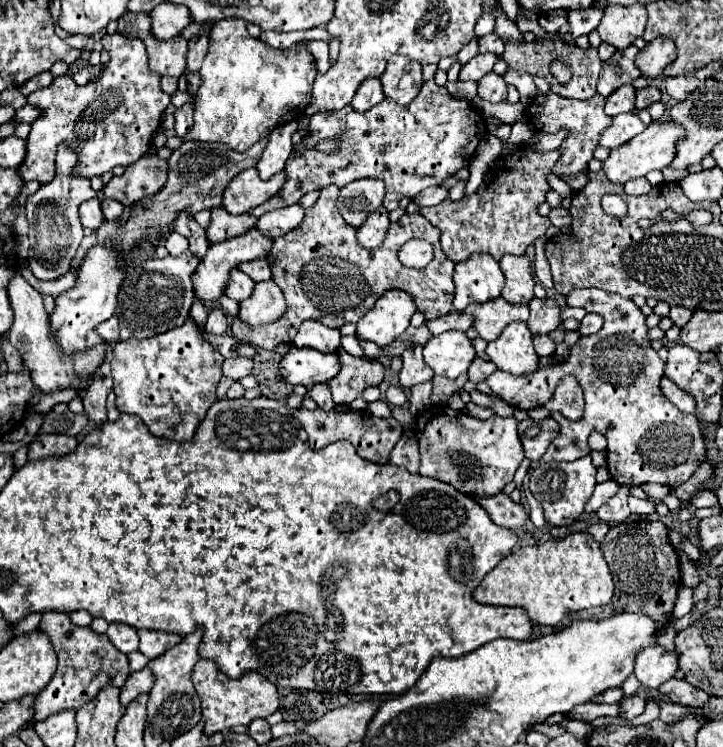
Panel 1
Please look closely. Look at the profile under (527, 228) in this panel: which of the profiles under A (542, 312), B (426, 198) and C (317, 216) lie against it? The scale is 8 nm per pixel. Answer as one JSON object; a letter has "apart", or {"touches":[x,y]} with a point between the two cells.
{"A":"apart","B":{"touches":[436,204]},"C":{"touches":[439,236]}}

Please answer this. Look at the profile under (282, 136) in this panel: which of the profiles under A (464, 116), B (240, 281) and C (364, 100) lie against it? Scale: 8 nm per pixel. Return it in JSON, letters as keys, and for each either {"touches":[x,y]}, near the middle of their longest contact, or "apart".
{"A":{"touches":[286,161]},"B":"apart","C":"apart"}

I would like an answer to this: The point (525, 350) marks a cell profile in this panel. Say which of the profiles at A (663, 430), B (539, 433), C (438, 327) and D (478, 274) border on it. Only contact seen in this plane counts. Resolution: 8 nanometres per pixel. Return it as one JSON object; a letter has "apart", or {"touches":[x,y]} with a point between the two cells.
{"A":{"touches":[517,374]},"B":"apart","C":"apart","D":"apart"}

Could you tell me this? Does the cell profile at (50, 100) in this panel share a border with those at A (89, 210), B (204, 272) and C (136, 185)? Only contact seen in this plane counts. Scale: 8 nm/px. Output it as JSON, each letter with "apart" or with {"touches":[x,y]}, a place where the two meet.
{"A":"apart","B":"apart","C":{"touches":[135,161]}}

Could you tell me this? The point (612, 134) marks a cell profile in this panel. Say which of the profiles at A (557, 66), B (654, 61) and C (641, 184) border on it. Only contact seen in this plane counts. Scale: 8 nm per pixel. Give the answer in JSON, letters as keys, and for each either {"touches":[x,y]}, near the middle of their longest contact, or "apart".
{"A":"apart","B":"apart","C":"apart"}

